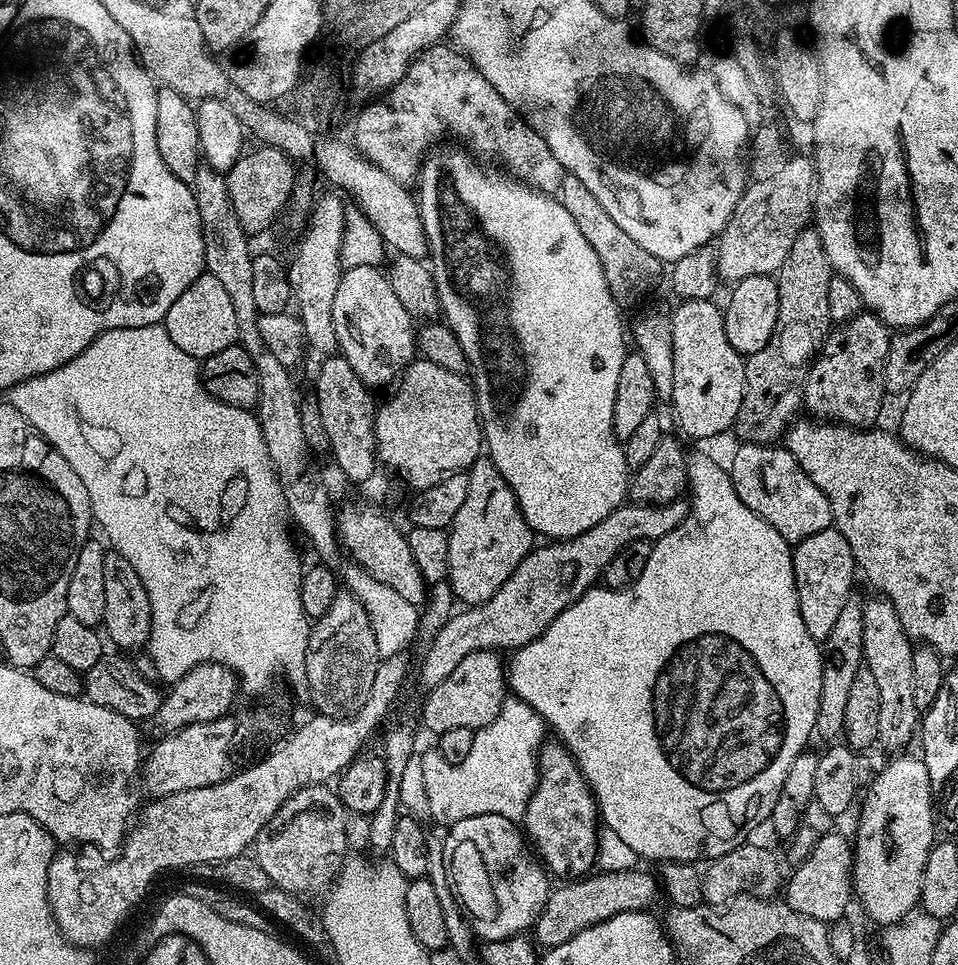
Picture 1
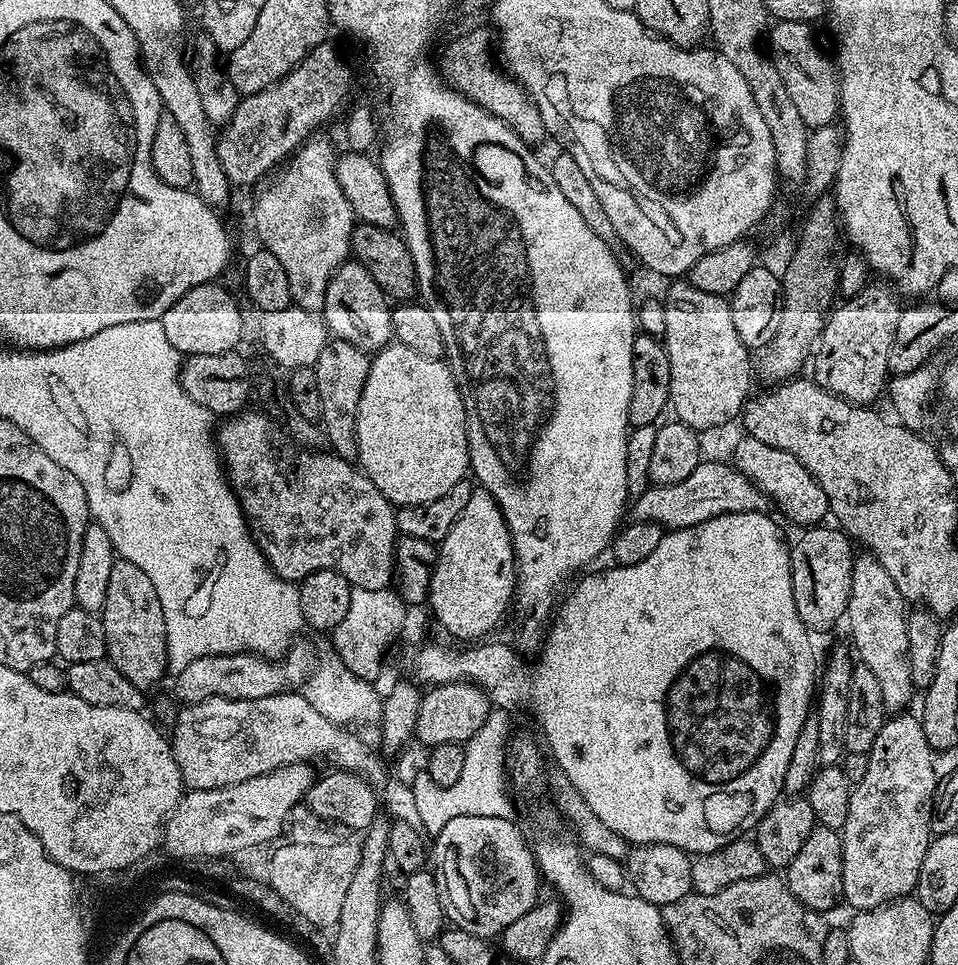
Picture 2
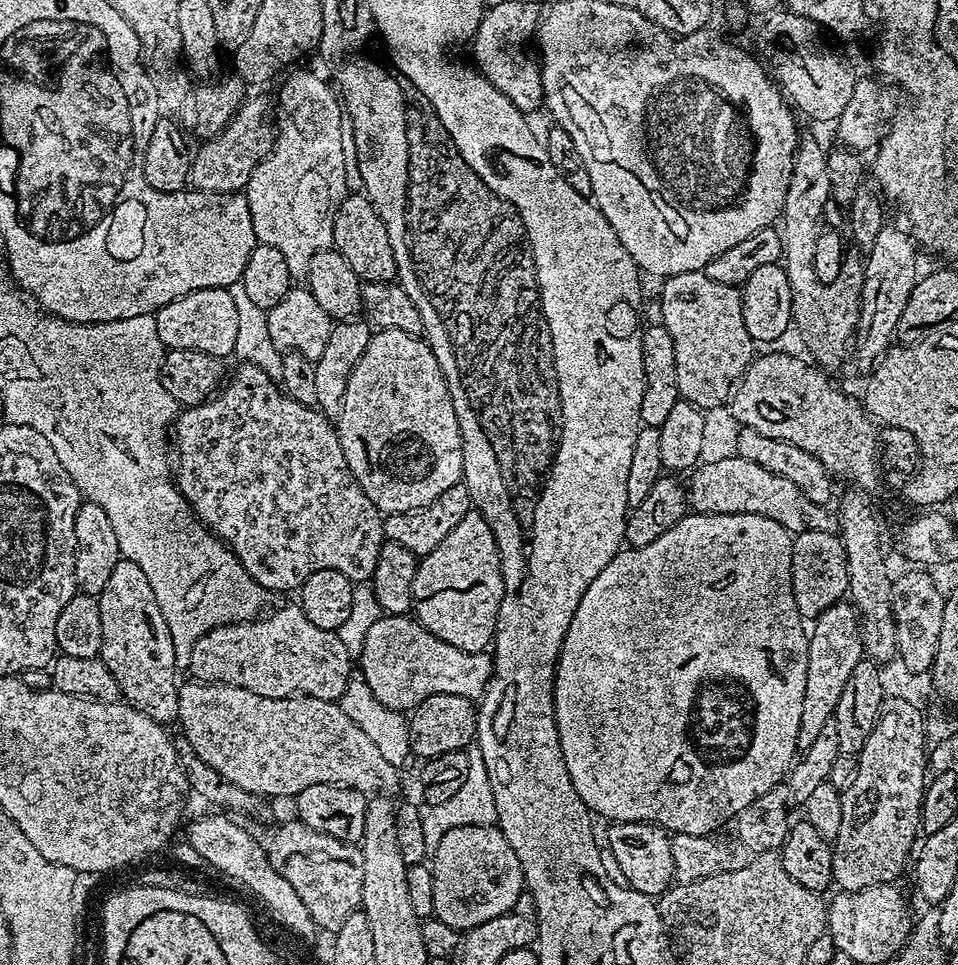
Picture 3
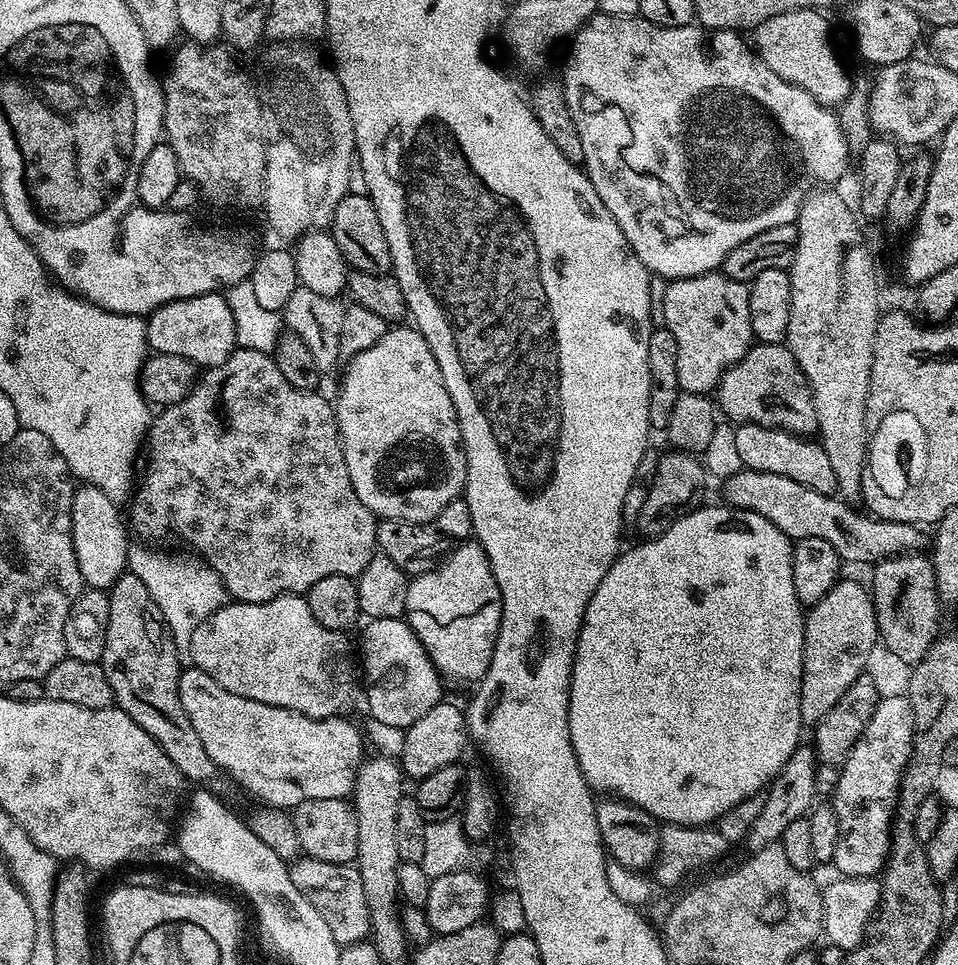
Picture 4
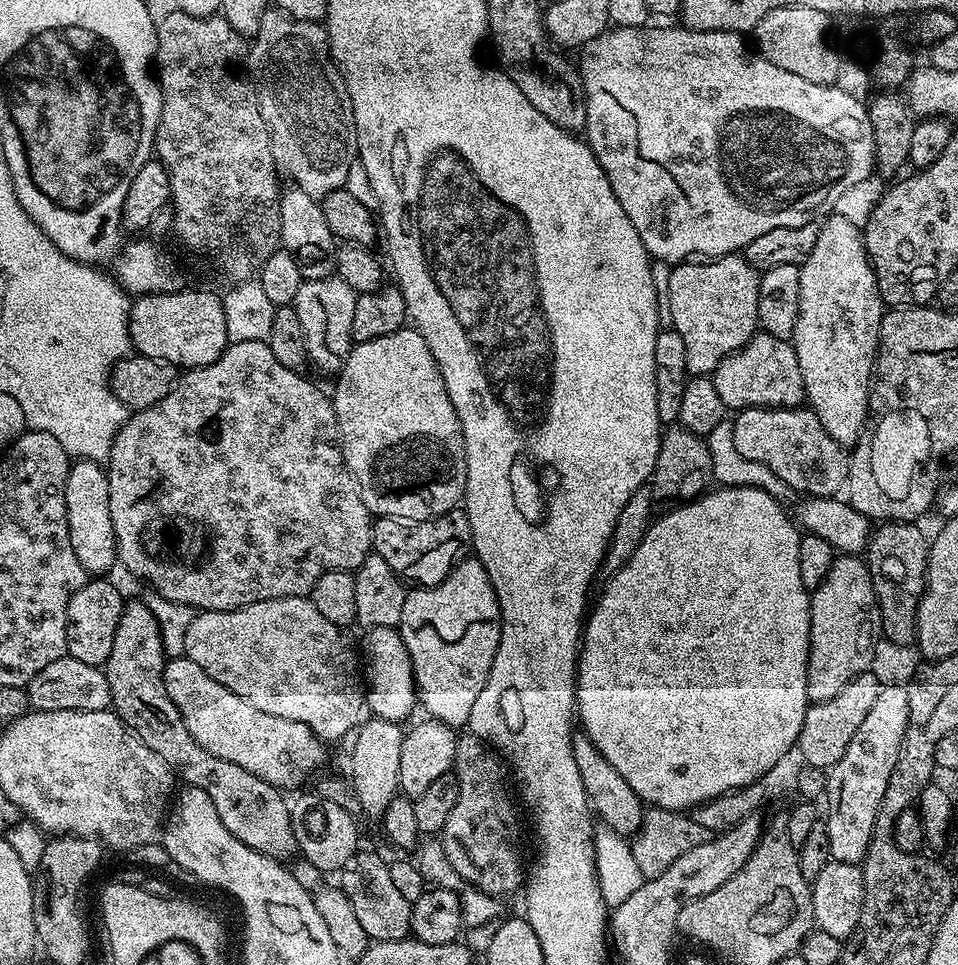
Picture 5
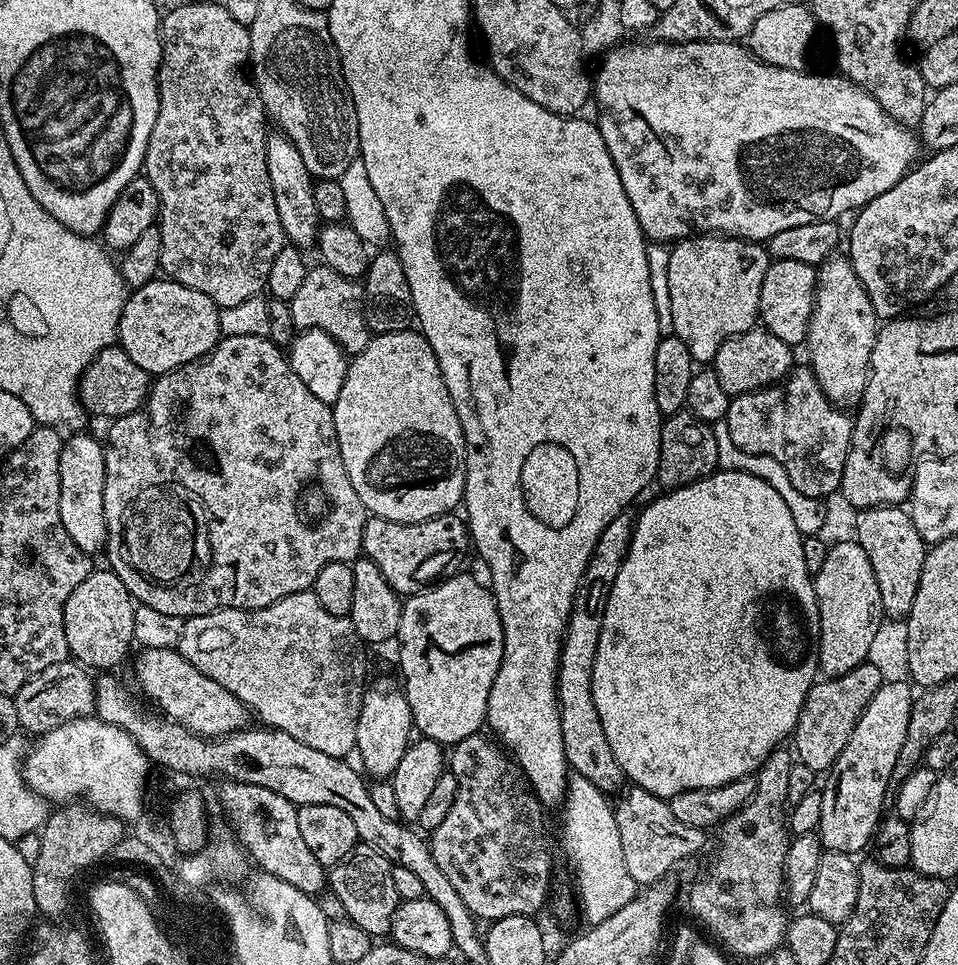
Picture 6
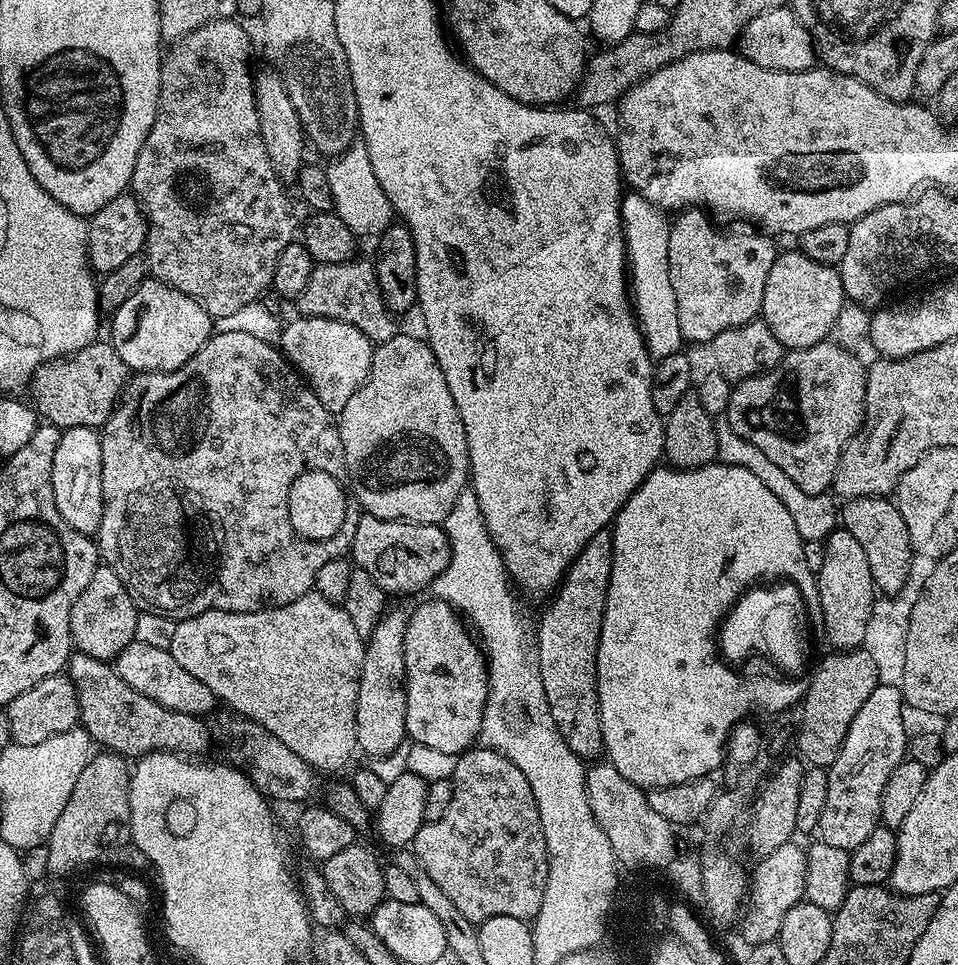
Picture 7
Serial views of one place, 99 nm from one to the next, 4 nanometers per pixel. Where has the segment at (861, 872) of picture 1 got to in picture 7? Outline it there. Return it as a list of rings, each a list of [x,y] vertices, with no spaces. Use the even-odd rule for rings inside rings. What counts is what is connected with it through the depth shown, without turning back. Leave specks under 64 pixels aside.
[[[877,684],[874,694],[866,698],[862,710],[854,714],[854,722],[850,722],[850,730],[846,730],[846,738],[842,742],[842,750],[838,750],[838,758],[834,758],[832,767],[827,769],[830,790],[826,793],[826,810],[822,810],[818,836],[830,846],[838,846],[851,853],[853,848],[862,846],[874,830],[881,827],[880,807],[882,806],[882,790],[886,790],[886,782],[890,782],[890,774],[906,758],[910,732],[904,729],[904,694],[894,685]]]

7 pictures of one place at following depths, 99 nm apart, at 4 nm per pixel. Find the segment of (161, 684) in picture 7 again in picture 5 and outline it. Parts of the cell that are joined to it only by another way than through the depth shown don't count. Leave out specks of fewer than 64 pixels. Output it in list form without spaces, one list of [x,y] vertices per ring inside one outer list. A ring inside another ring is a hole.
[[[185,655],[169,659],[164,666],[164,685],[166,694],[170,694],[170,702],[178,706],[182,714],[182,722],[186,722],[186,730],[194,734],[194,742],[202,746],[202,750],[210,750],[214,758],[226,758],[226,762],[234,762],[234,766],[242,766],[242,770],[250,770],[262,782],[270,782],[270,786],[281,790],[296,788],[304,784],[312,776],[315,768],[320,768],[328,760],[325,741],[320,740],[302,722],[290,722],[290,718],[278,718],[278,714],[266,714],[266,710],[258,710],[258,706],[250,706],[246,698],[238,698],[222,682],[214,682],[198,662],[190,662]]]

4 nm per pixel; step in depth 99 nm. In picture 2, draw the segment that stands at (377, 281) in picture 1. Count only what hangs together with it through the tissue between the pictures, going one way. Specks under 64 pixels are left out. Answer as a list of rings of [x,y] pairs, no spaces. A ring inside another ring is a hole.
[[[346,262],[326,286],[322,319],[331,335],[375,354],[393,339],[392,308],[383,290],[359,262]],[[388,303],[388,304],[387,304]]]

